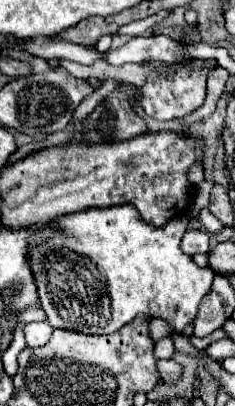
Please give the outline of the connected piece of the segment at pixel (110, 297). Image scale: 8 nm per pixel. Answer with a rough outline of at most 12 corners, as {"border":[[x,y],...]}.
{"border":[[132,204],[60,216],[28,248],[50,326],[180,332],[214,278],[188,218]]}

